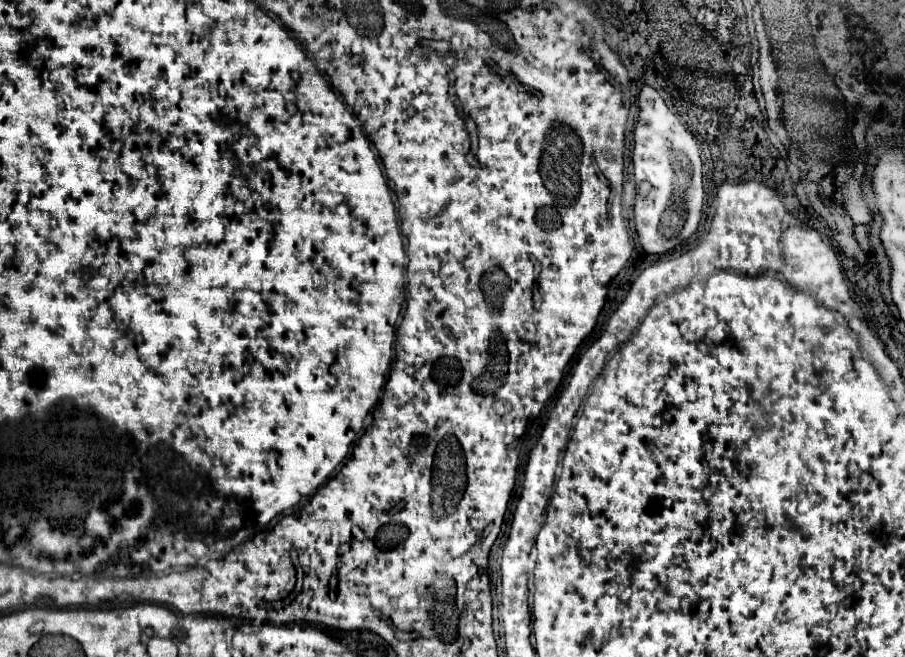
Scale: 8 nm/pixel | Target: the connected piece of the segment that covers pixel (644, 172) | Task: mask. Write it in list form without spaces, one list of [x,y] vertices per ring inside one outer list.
[[[643,86],[638,105],[639,120],[633,148],[633,174],[637,186],[635,228],[645,252],[663,254],[689,238],[699,226],[705,196],[701,154],[693,134],[653,88]]]

